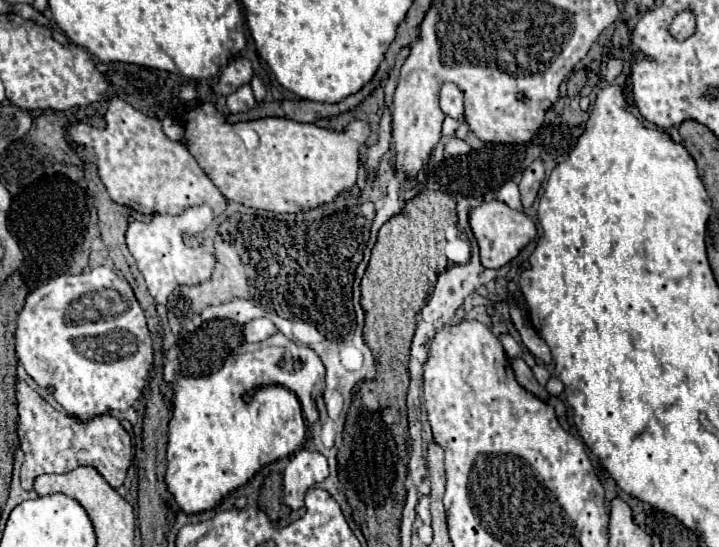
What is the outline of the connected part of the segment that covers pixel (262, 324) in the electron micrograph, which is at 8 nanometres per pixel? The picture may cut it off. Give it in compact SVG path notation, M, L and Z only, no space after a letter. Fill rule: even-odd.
M252 319L244 325L244 341L246 343L260 343L276 333L276 327L270 319Z

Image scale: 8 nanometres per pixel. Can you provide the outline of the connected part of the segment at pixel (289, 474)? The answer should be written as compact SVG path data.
M300 449L290 457L290 465L284 471L284 501L290 509L300 509L304 506L304 495L310 487L314 487L320 479L328 477L328 463L320 451Z

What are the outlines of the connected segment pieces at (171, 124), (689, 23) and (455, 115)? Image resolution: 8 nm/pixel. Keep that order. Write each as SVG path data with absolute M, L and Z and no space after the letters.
M166 117L166 119L162 121L162 125L164 125L164 133L166 133L172 141L180 141L180 139L184 137L184 129L182 129L174 119Z
M682 11L676 15L669 27L672 37L680 39L680 41L690 37L694 29L696 29L696 21L694 21L694 15L690 11Z
M444 83L440 91L440 109L456 121L464 121L464 101L460 89L454 83Z

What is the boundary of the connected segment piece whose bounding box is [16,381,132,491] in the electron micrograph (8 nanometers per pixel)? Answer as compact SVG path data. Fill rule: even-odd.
M24 381L16 385L18 399L18 437L24 455L20 469L20 481L26 491L32 489L32 483L38 475L44 473L64 473L72 471L80 465L90 465L98 469L98 473L118 489L126 479L126 469L132 462L132 441L120 421L112 415L98 415L90 421L72 419L52 405L48 405L34 389L30 389Z

